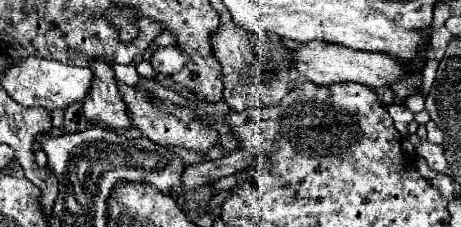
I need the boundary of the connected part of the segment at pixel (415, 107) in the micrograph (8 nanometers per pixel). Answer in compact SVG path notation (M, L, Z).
M414 94L414 96L410 96L410 98L404 102L404 106L406 106L410 112L418 114L418 112L425 110L424 96L422 96L422 94Z

